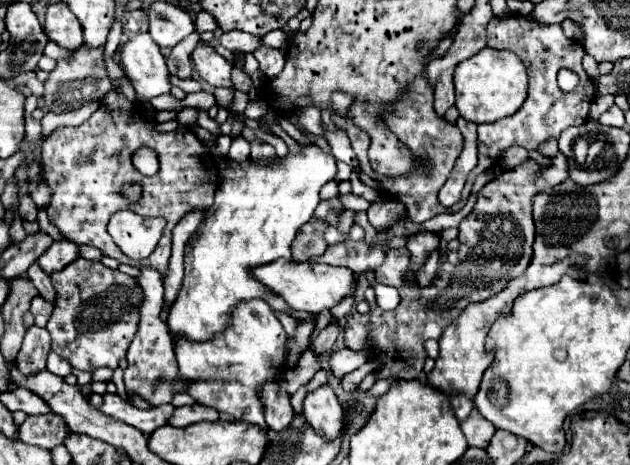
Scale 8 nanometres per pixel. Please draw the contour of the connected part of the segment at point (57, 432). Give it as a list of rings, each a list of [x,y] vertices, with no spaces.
[[[30,416],[20,426],[20,440],[24,444],[34,444],[40,448],[54,448],[64,442],[64,436],[68,436],[68,428],[60,416]]]

